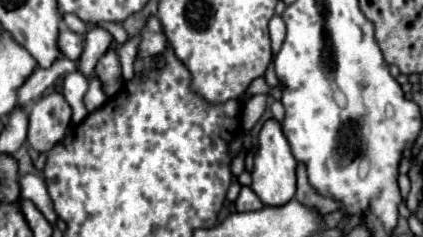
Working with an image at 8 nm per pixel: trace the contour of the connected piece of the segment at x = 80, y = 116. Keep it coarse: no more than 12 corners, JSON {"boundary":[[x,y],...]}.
{"boundary":[[71,72],[63,82],[63,96],[73,108],[73,124],[89,114],[83,106],[87,78]]}

